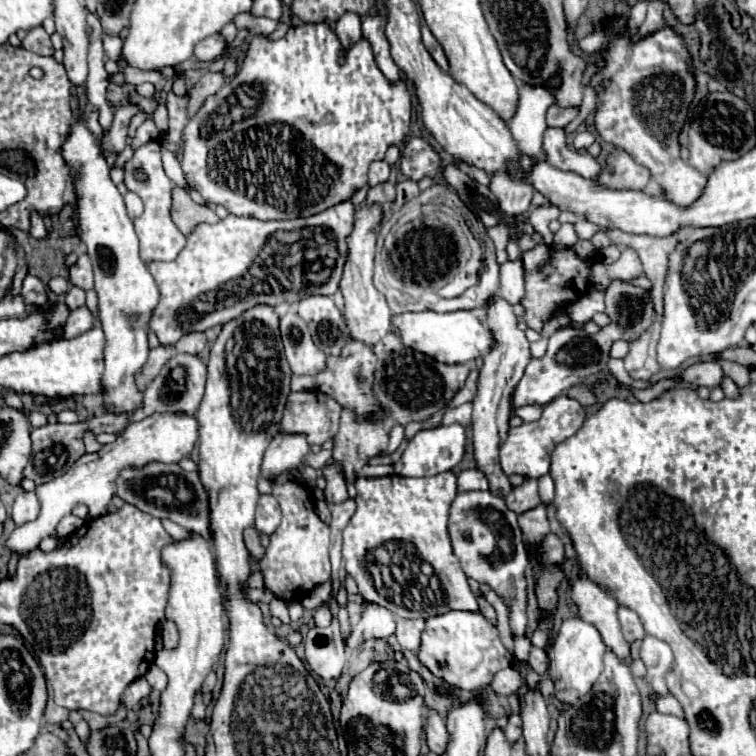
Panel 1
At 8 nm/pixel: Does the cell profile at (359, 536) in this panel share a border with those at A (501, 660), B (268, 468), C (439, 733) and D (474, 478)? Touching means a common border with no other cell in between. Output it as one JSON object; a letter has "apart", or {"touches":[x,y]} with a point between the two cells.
{"A":{"touches":[450,610]},"B":"apart","C":"apart","D":{"touches":[456,485]}}

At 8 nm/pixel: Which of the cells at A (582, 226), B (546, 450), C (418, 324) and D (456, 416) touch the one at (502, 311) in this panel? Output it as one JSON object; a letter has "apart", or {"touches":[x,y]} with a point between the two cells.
{"A":"apart","B":{"touches":[498,454]},"C":{"touches":[491,335]},"D":{"touches":[471,414]}}

